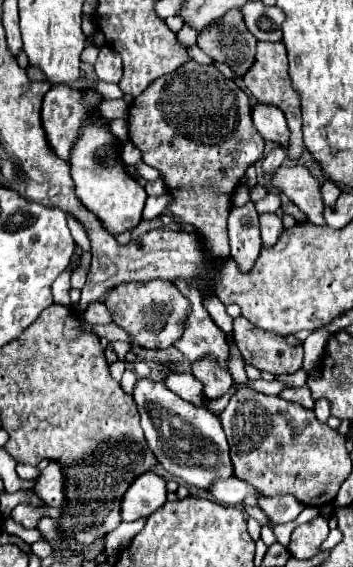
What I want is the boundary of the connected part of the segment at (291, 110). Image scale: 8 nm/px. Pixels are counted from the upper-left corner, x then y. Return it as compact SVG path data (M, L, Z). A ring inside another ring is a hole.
M258 42L258 52L256 52L256 62L254 66L248 70L248 74L244 76L244 84L246 88L256 96L258 102L266 102L266 104L274 104L278 106L286 120L288 120L288 128L290 128L290 142L288 142L288 156L290 160L300 160L302 152L304 152L304 142L302 142L302 118L300 118L300 96L298 92L292 88L292 82L288 78L288 66L286 66L286 48L282 46L282 42Z

